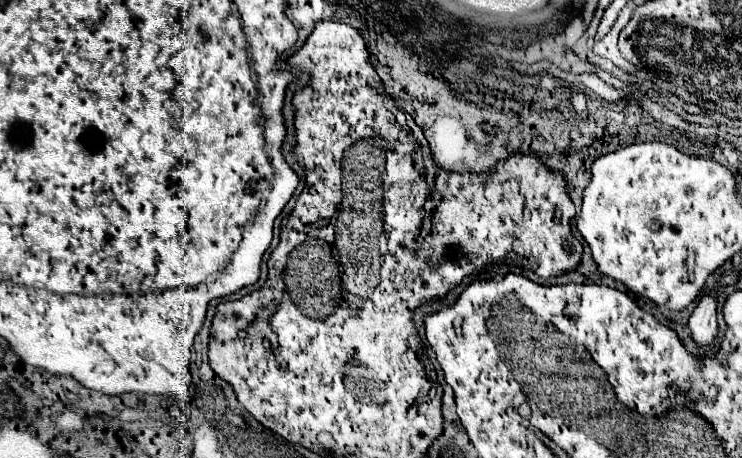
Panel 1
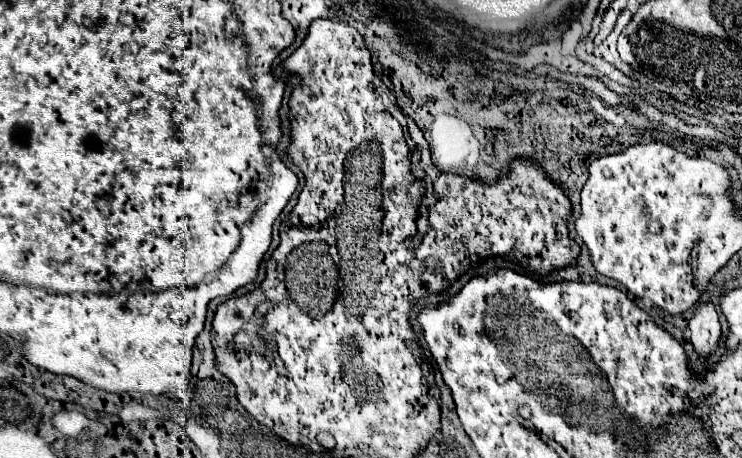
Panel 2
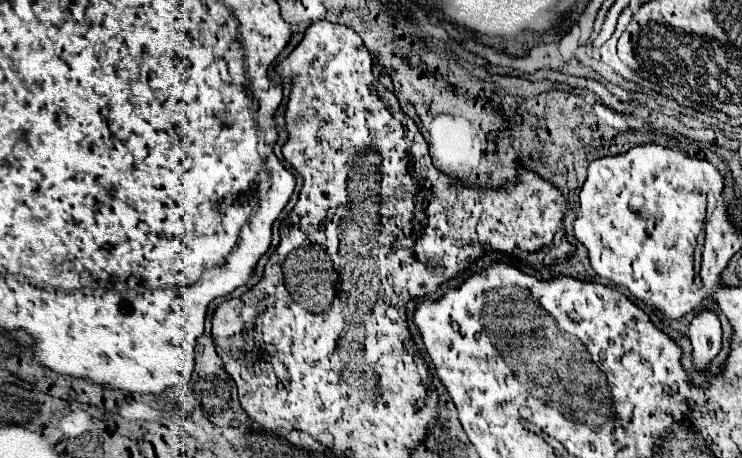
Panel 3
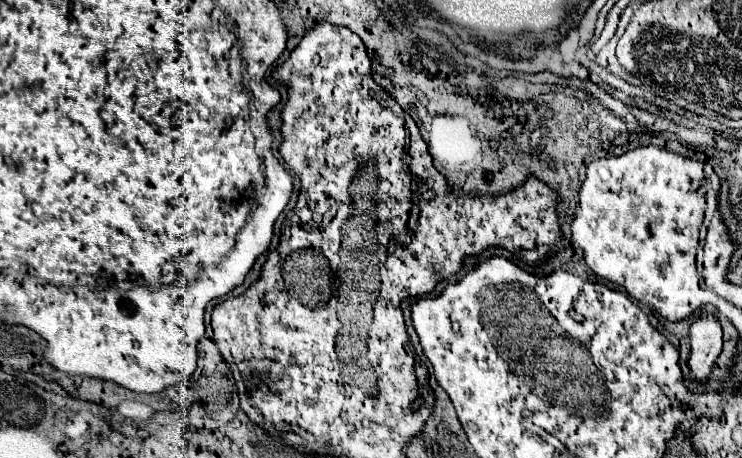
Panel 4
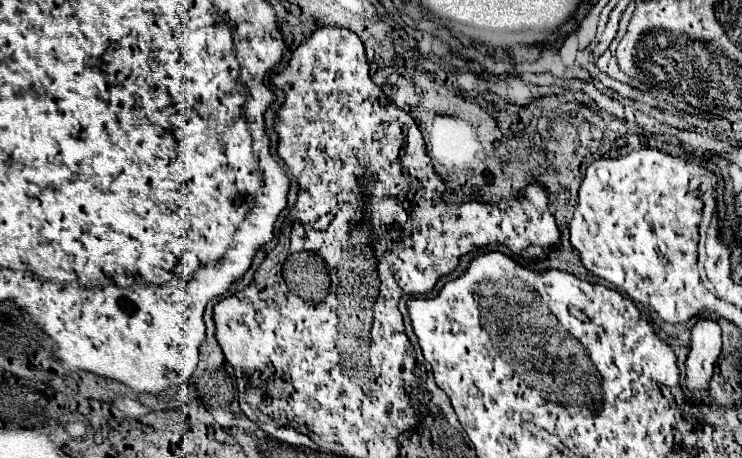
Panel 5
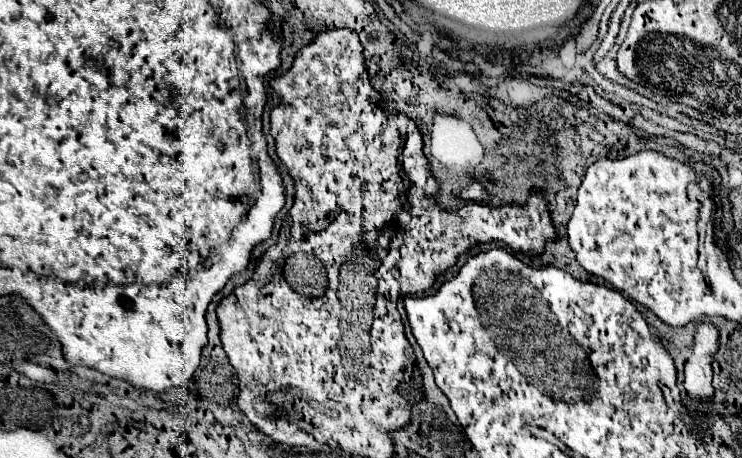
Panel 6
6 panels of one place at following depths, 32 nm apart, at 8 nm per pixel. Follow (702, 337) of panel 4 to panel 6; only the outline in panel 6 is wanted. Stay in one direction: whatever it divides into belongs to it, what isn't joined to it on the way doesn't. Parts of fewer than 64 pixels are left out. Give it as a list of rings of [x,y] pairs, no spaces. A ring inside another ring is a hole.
[[[698,324],[694,332],[692,356],[686,360],[684,388],[692,400],[712,396],[712,362],[718,352],[720,332],[714,324]]]

